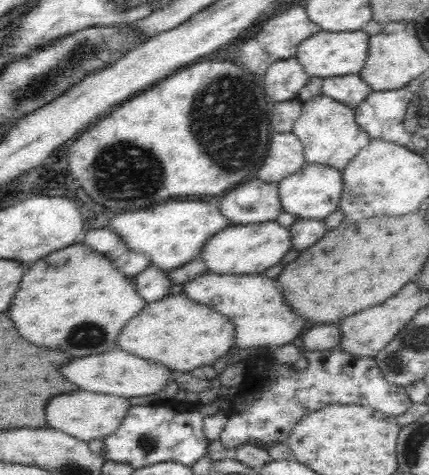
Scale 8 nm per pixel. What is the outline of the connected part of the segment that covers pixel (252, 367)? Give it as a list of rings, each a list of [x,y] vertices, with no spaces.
[[[339,348],[323,351],[304,349],[303,356],[306,357],[307,367],[301,371],[295,371],[292,365],[277,364],[270,355],[256,355],[246,362],[246,374],[238,391],[230,397],[231,405],[226,411],[228,413],[227,424],[220,434],[219,440],[224,447],[235,451],[236,447],[248,444],[250,440],[256,444],[260,442],[285,443],[292,428],[298,424],[298,420],[302,420],[309,412],[331,404],[372,407],[390,418],[397,418],[404,414],[413,404],[404,386],[392,384],[384,378],[376,364],[375,357],[354,356]]]

